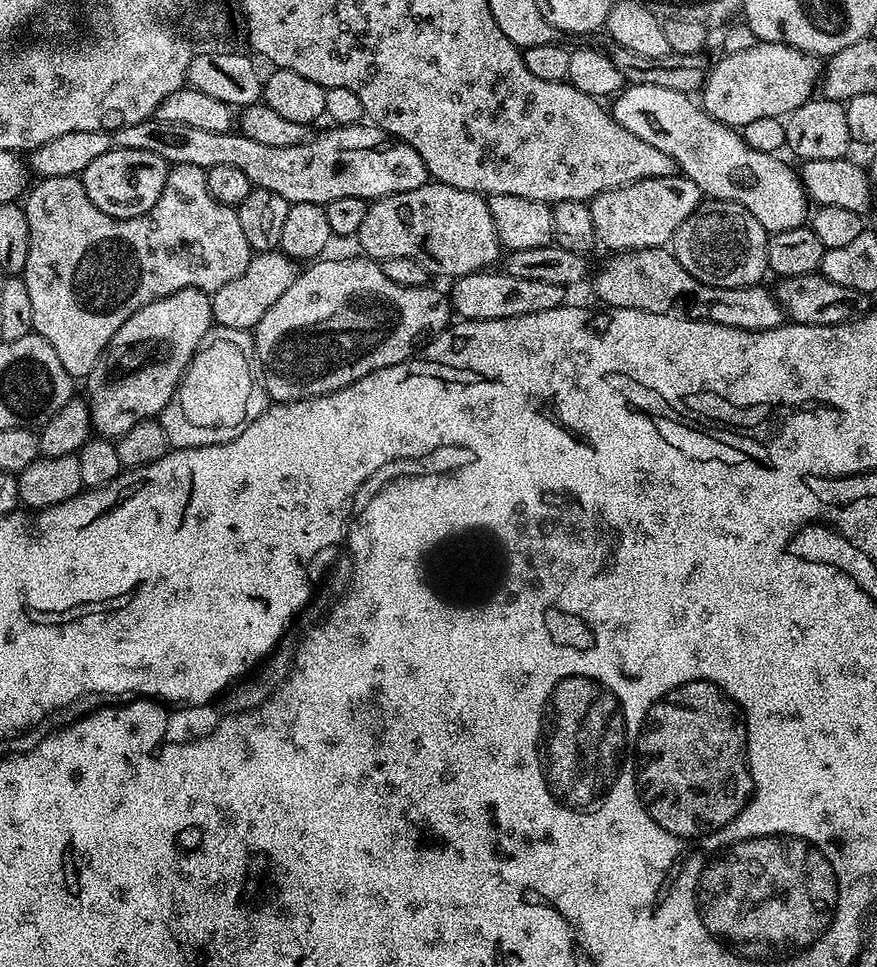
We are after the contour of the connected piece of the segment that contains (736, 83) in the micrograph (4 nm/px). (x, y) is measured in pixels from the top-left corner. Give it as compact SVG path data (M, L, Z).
M757 42L748 50L738 53L721 55L721 60L713 68L707 69L702 89L702 107L708 115L713 116L720 124L726 124L730 128L743 130L750 122L757 118L781 118L787 117L789 112L798 110L807 100L813 99L815 90L822 80L821 57L811 56L809 52L803 52L797 48L791 48L785 44L766 44Z

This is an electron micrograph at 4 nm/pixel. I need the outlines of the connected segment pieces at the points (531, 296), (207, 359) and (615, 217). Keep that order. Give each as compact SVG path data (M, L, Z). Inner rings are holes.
M505 270L496 271L471 272L451 281L450 303L453 313L461 321L501 320L522 314L538 314L542 310L554 310L565 303L566 288L562 285L514 278Z
M213 326L205 334L200 349L158 419L173 449L201 448L238 438L238 434L255 422L269 404L262 365L256 359L253 333L243 328Z
M677 174L635 180L621 188L601 192L590 202L592 221L597 241L612 248L613 253L635 252L638 248L662 248L671 241L672 235L694 214L702 202L700 188L689 176Z

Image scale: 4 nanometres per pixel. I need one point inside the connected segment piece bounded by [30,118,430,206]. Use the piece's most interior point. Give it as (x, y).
(360, 160)

